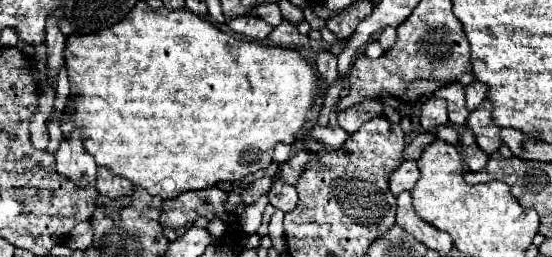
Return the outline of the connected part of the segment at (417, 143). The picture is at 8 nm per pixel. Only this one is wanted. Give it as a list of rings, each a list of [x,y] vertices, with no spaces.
[[[424,132],[424,134],[418,134],[418,136],[414,136],[410,142],[408,142],[408,146],[406,146],[406,156],[404,158],[410,158],[410,160],[418,160],[420,156],[422,156],[422,152],[424,152],[424,148],[430,144],[430,142],[434,142],[436,140],[436,136],[434,134],[430,134],[430,132]]]

